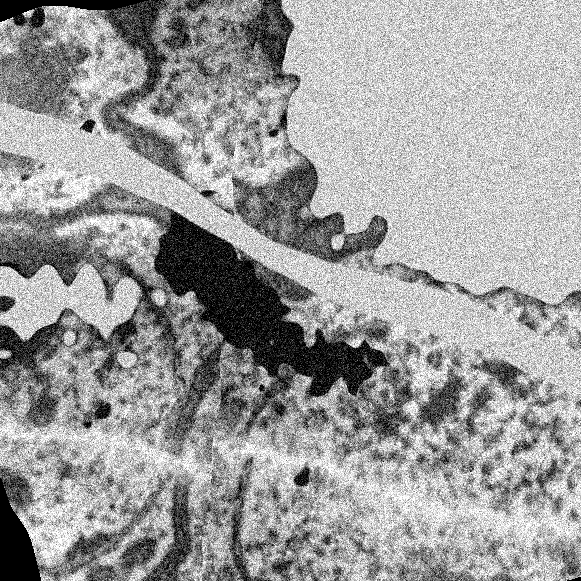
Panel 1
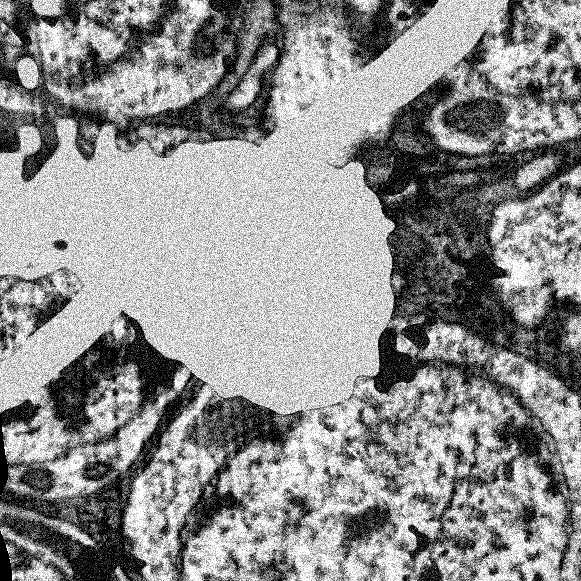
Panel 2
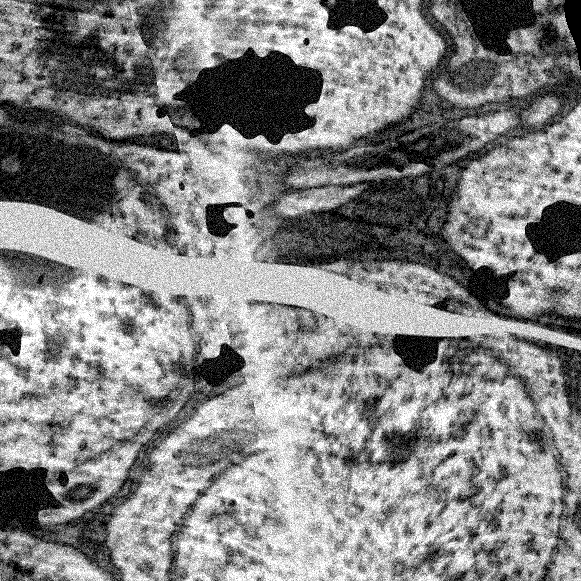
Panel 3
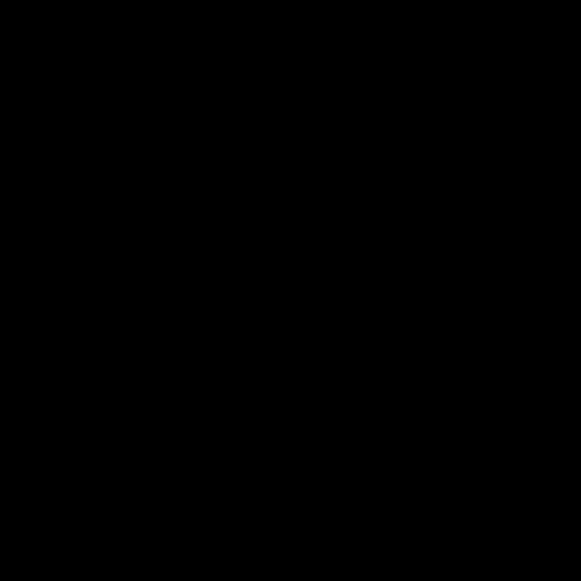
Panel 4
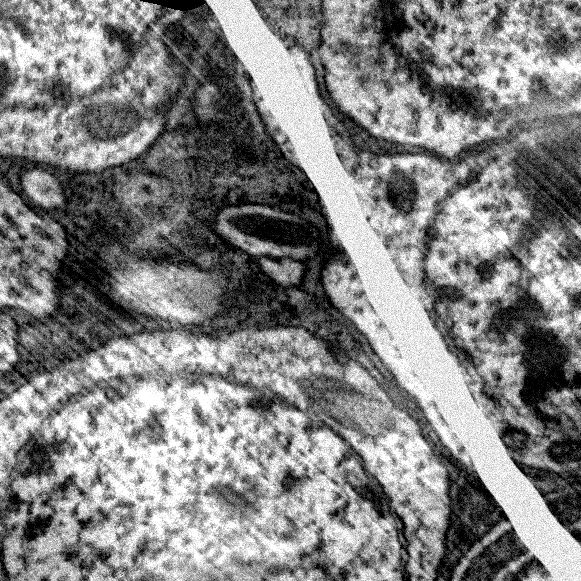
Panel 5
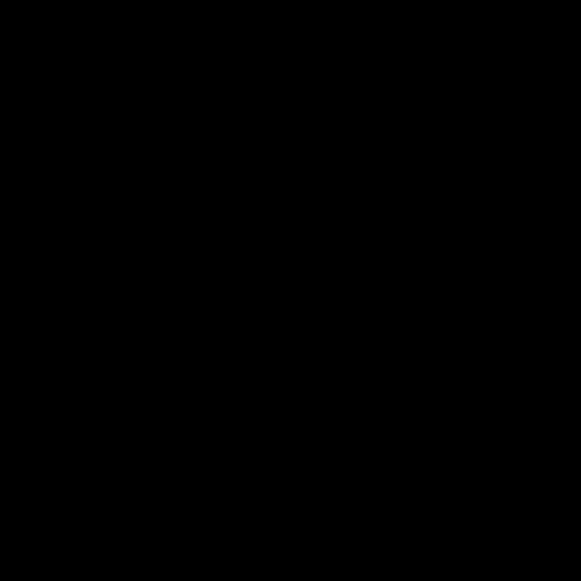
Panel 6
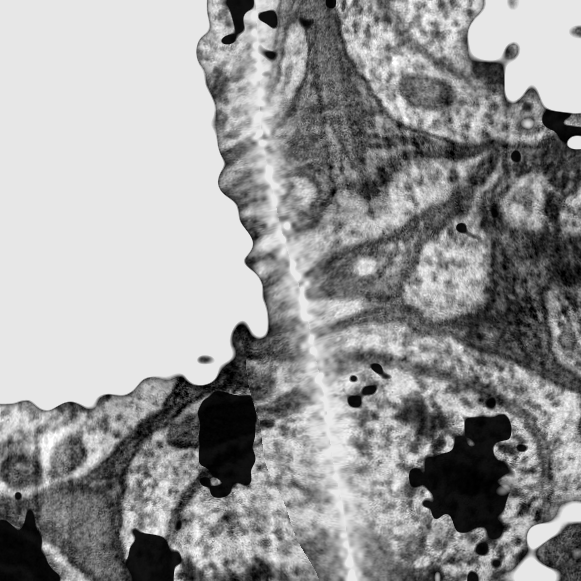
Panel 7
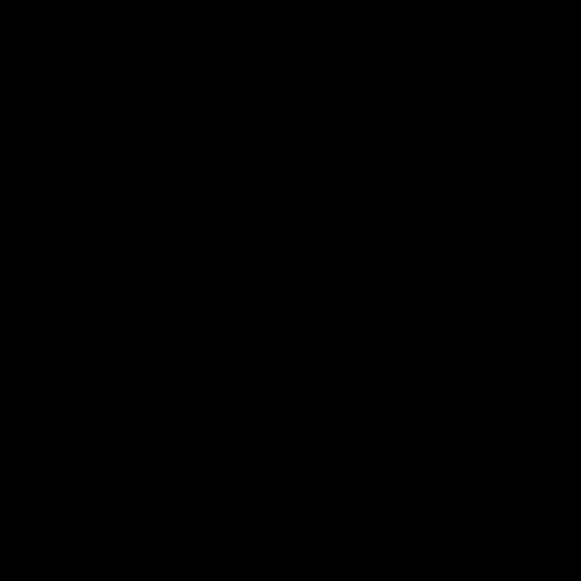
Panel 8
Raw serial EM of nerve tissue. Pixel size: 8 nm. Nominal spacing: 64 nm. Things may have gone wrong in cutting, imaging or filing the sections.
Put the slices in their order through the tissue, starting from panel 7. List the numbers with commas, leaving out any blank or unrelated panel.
7, 5, 2, 3, 1

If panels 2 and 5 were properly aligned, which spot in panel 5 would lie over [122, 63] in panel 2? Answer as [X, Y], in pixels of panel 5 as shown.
[445, 87]

